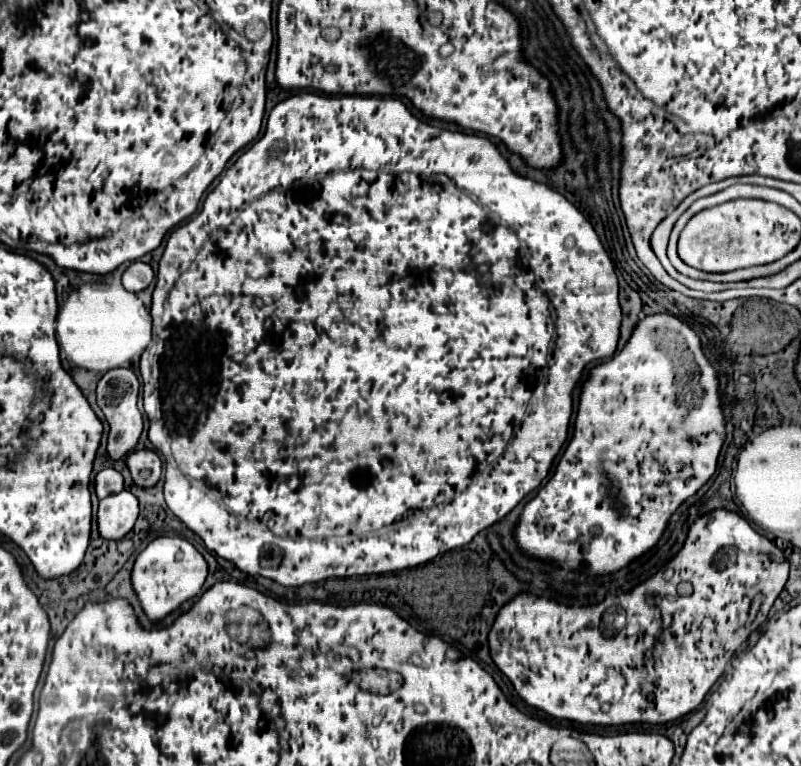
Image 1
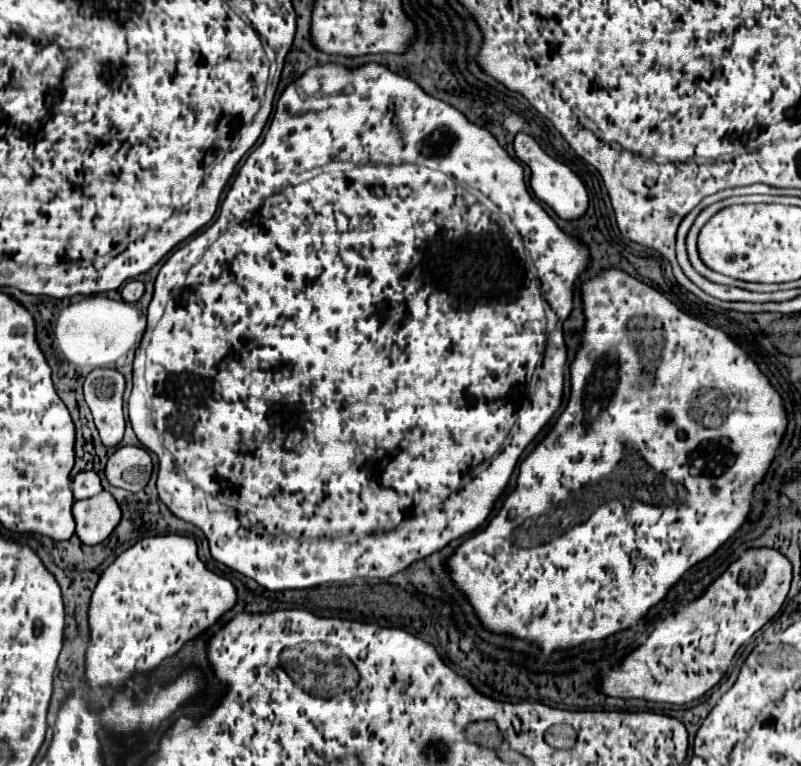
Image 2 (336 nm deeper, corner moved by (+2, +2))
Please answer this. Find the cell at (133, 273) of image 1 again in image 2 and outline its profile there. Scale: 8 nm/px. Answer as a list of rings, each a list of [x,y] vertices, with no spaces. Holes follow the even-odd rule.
[[[133,279],[133,281],[129,281],[123,289],[121,289],[121,297],[123,297],[123,301],[127,301],[127,303],[137,303],[139,299],[141,299],[141,295],[143,295],[143,283],[141,281],[137,281],[137,279]]]

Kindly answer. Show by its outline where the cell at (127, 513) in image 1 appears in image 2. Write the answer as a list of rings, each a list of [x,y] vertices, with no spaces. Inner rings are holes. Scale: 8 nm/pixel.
[[[101,491],[91,499],[75,501],[73,519],[83,545],[99,545],[121,521],[121,509],[111,493]]]

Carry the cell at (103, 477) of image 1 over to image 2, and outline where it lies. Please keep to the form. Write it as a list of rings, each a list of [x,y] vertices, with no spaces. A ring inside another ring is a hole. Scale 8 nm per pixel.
[[[81,471],[71,479],[71,489],[75,499],[89,499],[103,491],[99,475],[95,471]]]

